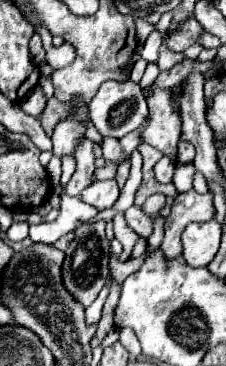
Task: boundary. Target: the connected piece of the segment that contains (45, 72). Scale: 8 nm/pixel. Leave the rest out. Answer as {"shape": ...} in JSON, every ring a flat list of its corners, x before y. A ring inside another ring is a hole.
{"shape":[[49,65,40,67,40,80,39,84,44,92,47,99,54,96,54,87,51,82,51,74,53,73,53,68]]}

